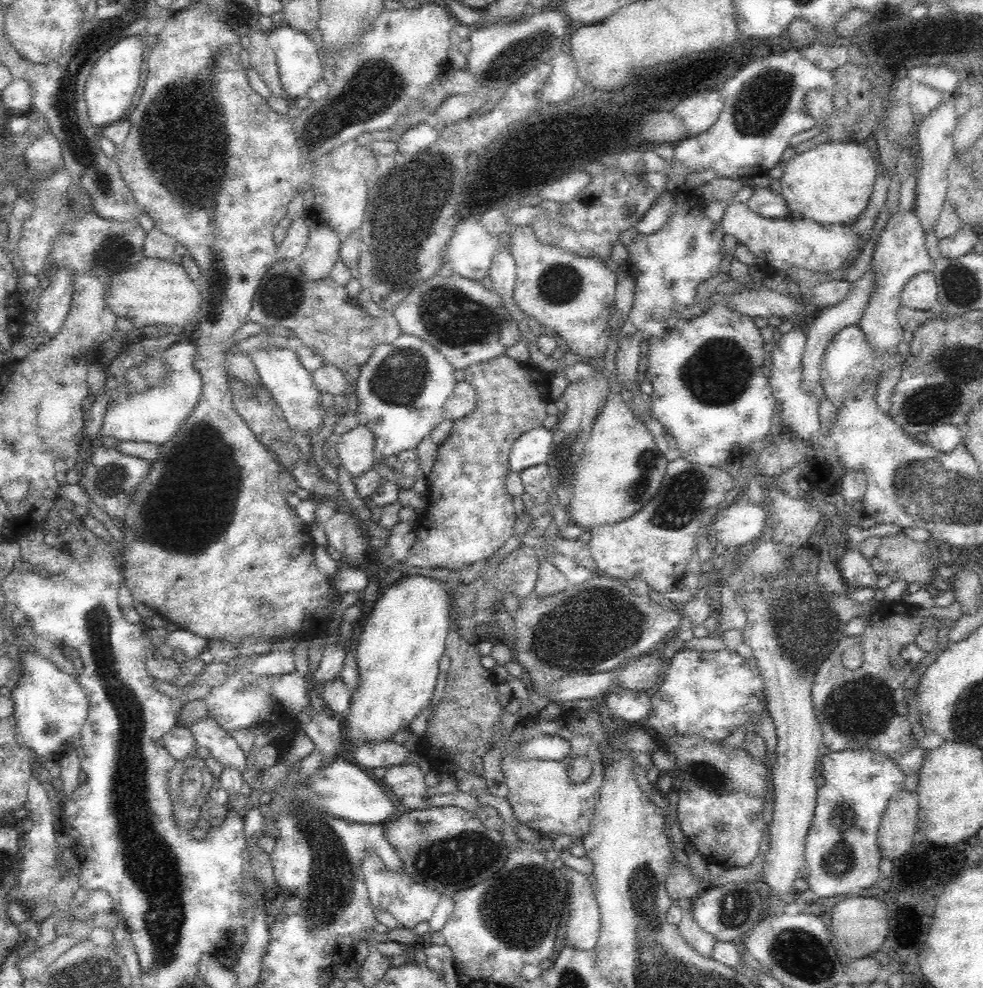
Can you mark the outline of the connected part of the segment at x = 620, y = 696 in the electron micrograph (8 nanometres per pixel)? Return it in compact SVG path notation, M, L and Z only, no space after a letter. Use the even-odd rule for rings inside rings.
M618 690L618 692L608 694L606 704L614 716L628 722L640 722L652 712L650 698L652 698L652 692Z

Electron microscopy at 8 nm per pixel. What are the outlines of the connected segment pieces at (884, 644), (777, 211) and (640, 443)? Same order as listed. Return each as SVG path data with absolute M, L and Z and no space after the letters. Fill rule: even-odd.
M910 606L904 612L896 612L888 616L874 616L874 620L864 628L862 634L844 636L838 642L838 646L830 652L830 656L820 664L812 680L812 706L814 706L814 716L824 734L824 746L830 752L844 752L844 750L882 752L882 756L888 756L902 770L902 774L906 776L920 774L920 768L926 760L926 748L920 744L920 740L914 738L910 730L910 724L906 720L908 704L904 702L906 680L910 672L916 668L916 664L912 664L912 660L906 658L904 652L914 648L914 640L920 634L926 618L928 618L928 612L922 612L922 608L910 608ZM854 644L860 644L864 648L864 664L858 670L848 670L844 668L840 656Z
M754 188L752 198L746 202L752 212L760 214L762 218L782 220L790 218L790 210L778 188Z
M610 392L606 406L594 422L588 444L582 450L580 462L574 468L572 498L568 502L568 520L584 530L602 524L618 524L636 516L654 496L666 476L668 460L658 450L654 436L644 422L634 414L620 392Z

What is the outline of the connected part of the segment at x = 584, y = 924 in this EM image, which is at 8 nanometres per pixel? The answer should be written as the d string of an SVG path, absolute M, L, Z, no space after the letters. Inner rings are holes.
M562 866L564 878L570 882L570 918L566 926L566 944L578 950L594 950L600 938L600 904L592 890L592 880L578 880L574 868Z

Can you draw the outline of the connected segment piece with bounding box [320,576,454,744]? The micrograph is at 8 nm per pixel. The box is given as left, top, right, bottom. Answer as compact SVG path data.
M410 576L398 584L392 584L380 600L374 604L370 616L366 616L362 624L360 642L356 644L356 666L358 666L358 686L352 692L346 688L344 680L336 676L334 680L320 686L320 694L324 698L324 706L330 708L338 722L348 728L346 738L354 744L358 738L366 744L376 744L384 740L392 740L404 728L412 724L412 720L432 704L432 692L436 688L436 678L440 674L438 662L446 654L446 638L452 630L452 598L448 582L440 582L424 576Z

